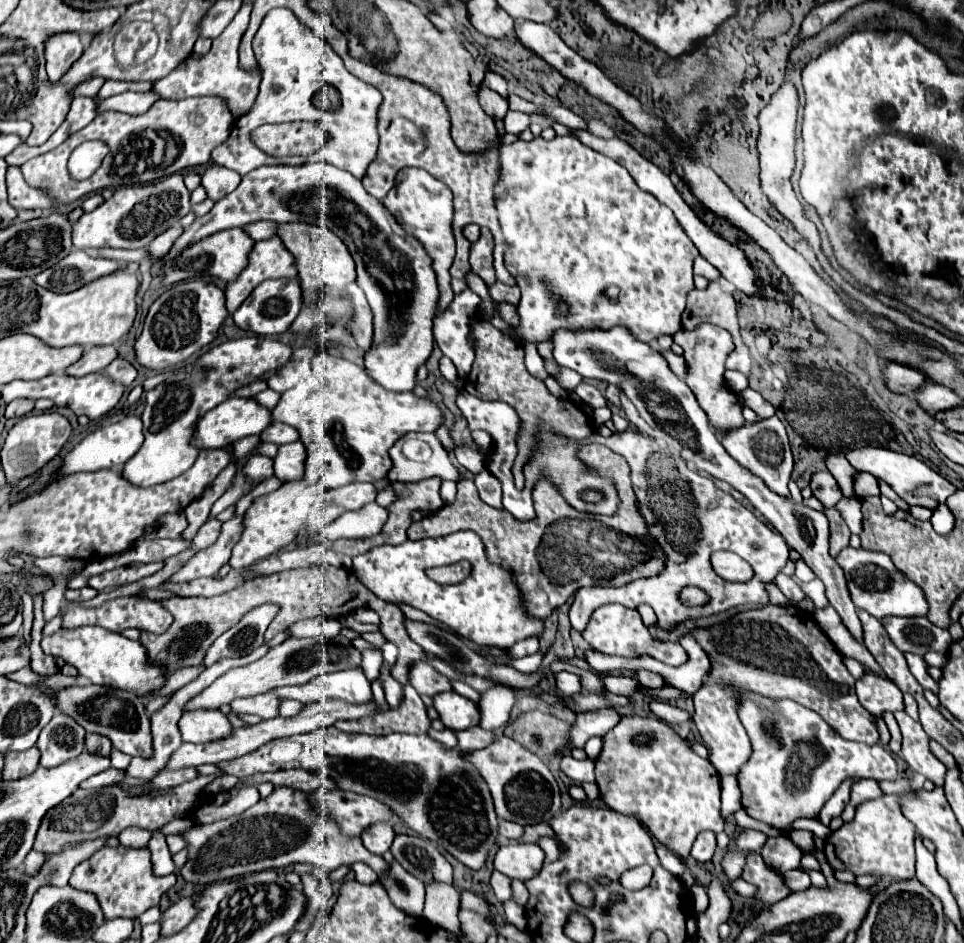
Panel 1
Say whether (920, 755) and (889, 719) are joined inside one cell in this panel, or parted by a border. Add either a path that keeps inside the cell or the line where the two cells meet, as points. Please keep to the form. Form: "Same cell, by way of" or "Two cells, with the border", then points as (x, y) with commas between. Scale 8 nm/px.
Two cells, with the border (894, 713), (894, 716), (896, 717), (896, 722), (898, 722), (898, 726), (900, 726), (900, 732), (902, 732), (902, 749), (900, 750), (898, 756)

